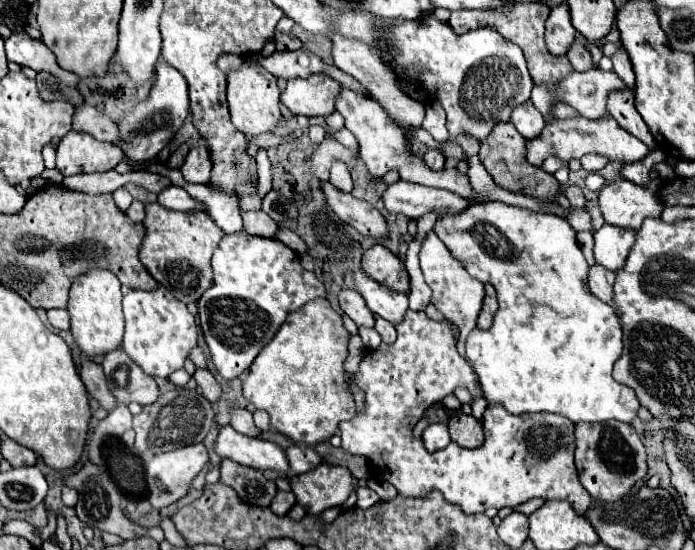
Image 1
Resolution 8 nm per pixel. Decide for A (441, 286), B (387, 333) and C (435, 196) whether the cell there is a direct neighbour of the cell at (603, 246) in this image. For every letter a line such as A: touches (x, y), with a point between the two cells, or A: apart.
A: apart
B: apart
C: apart

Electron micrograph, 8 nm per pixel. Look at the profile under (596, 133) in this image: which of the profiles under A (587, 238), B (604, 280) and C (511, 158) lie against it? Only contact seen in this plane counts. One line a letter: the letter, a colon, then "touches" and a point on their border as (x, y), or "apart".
A: apart
B: apart
C: touches (527, 159)

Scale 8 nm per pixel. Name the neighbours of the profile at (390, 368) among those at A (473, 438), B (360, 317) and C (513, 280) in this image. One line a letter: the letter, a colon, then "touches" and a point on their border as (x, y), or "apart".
A: touches (475, 447)
B: apart
C: touches (532, 413)

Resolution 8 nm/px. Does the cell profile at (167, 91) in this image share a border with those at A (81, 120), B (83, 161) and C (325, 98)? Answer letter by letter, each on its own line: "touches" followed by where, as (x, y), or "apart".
A: touches (119, 133)
B: touches (121, 148)
C: apart

